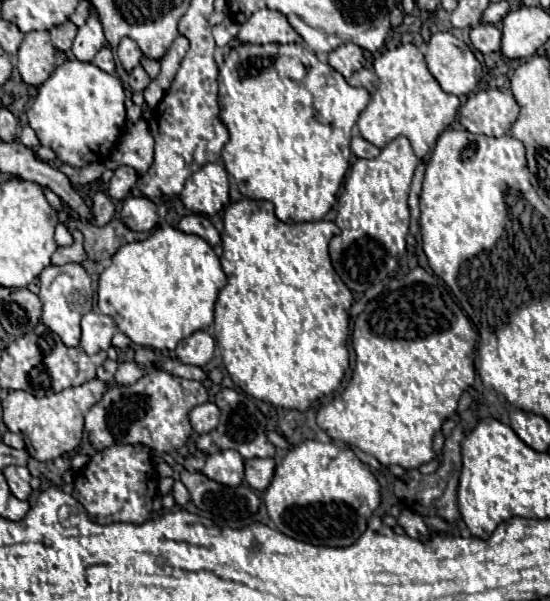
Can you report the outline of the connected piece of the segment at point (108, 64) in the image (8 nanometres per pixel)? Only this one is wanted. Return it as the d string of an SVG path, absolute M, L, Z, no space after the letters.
M104 47L104 49L100 49L98 51L98 55L94 57L94 61L92 61L96 67L100 67L102 71L106 71L106 73L116 73L116 65L114 65L114 55L112 55L112 51L110 51L110 47Z

